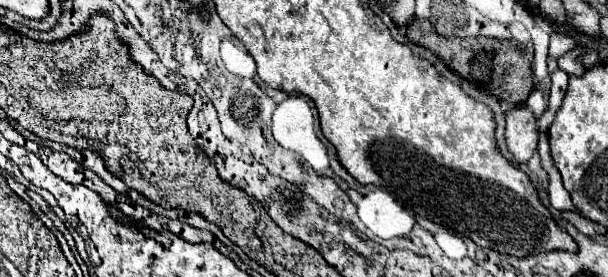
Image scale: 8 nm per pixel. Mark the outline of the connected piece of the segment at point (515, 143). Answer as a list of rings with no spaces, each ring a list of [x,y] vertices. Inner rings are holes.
[[[517,105],[505,113],[505,141],[515,161],[527,163],[537,149],[537,121],[525,105]]]

